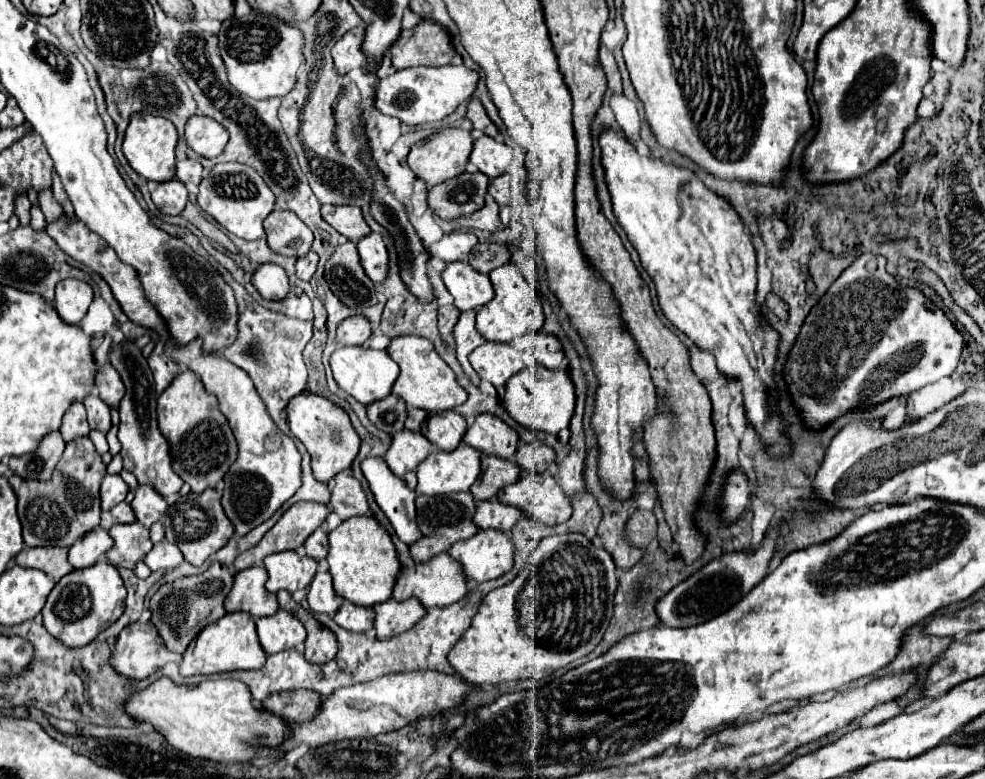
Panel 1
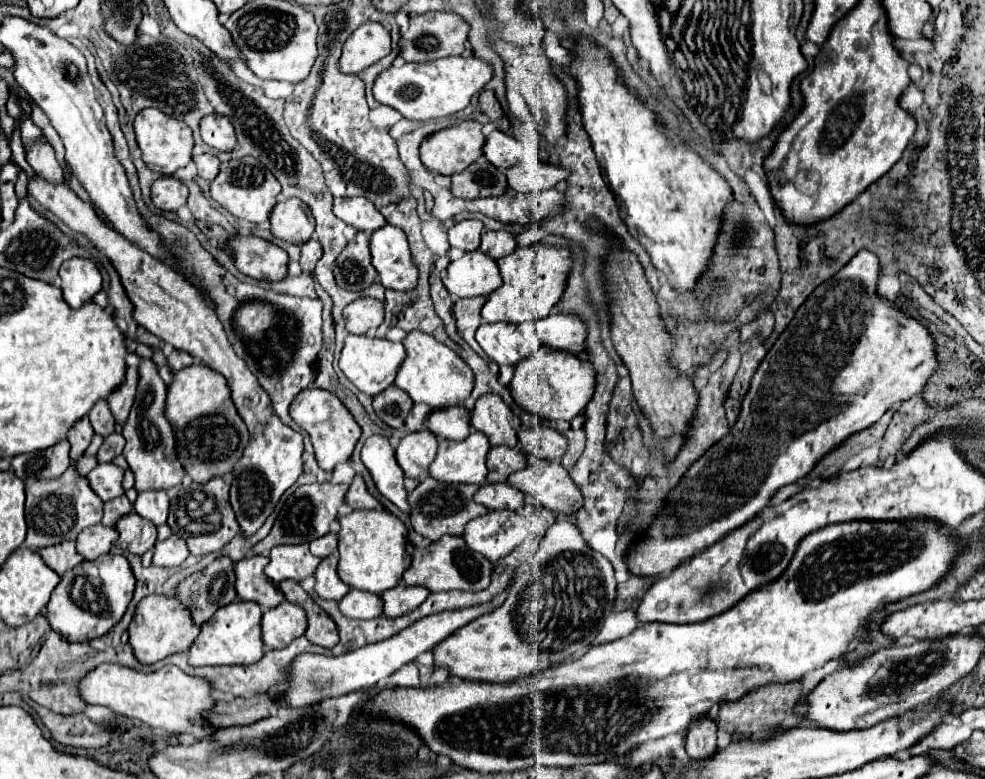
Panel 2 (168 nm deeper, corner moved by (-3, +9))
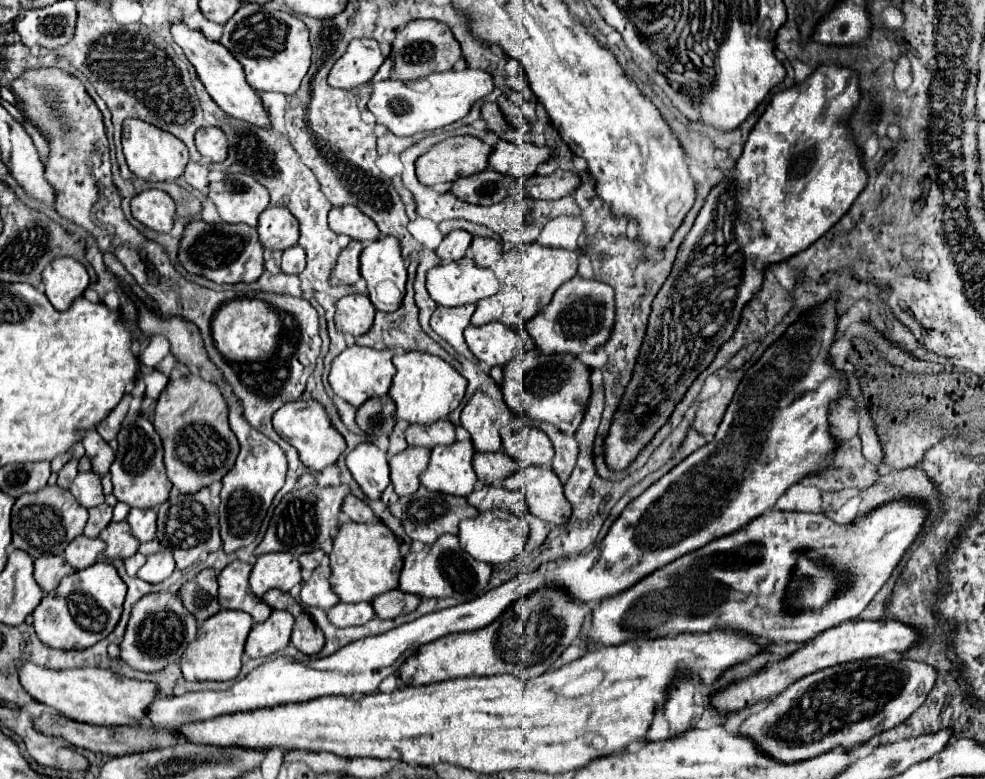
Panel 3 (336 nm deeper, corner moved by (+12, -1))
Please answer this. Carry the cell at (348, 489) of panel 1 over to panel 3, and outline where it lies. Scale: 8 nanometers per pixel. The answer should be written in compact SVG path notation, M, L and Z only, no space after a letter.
M348 494L348 496L344 498L342 512L348 514L350 520L354 520L354 522L374 522L374 520L376 520L374 512L372 512L362 500L358 500L358 498L352 496L352 494Z

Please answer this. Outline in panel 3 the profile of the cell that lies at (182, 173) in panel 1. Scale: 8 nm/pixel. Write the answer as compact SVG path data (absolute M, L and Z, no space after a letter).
M190 162L190 164L186 166L184 178L186 178L186 182L188 182L192 188L196 188L196 190L206 190L206 186L208 186L208 168L202 166L202 164Z

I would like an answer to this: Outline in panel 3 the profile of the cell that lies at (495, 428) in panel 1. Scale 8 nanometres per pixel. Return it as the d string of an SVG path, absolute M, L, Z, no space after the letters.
M476 392L462 410L462 426L470 432L474 448L478 452L498 452L500 442L500 422L496 422L496 408L492 400Z

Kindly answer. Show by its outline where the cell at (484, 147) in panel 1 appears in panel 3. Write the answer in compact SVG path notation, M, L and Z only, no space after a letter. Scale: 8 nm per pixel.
M500 140L492 154L488 156L488 164L490 168L496 168L496 172L506 174L506 176L514 176L514 178L528 178L536 172L538 164L546 162L552 156L552 150L548 146L538 148L532 142L528 142L528 146L520 148L516 144L504 142Z

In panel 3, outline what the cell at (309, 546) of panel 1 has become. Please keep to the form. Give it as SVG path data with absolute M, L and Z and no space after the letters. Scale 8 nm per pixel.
M314 550L314 552L302 554L298 560L300 560L300 566L302 566L304 570L314 570L314 568L318 568L318 566L322 564L324 552L322 552L322 550Z

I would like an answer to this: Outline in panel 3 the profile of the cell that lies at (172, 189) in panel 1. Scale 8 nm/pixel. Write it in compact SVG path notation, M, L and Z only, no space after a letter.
M142 190L132 198L132 216L156 232L172 230L174 210L174 200L164 190Z

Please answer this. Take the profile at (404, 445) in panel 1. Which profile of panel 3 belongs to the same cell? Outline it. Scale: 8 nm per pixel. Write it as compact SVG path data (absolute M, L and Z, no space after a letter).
M408 446L390 458L390 480L398 496L410 496L420 486L420 472L428 466L430 450L422 446Z

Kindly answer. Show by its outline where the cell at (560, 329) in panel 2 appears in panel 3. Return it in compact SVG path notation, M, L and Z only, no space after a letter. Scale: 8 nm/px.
M574 276L556 290L548 308L544 308L538 316L530 320L526 324L526 330L540 352L546 354L568 352L572 356L578 356L604 344L610 336L612 324L614 324L614 290L596 280Z

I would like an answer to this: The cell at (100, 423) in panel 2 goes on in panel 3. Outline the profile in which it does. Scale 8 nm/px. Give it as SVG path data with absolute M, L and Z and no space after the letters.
M88 430L84 434L84 440L82 440L84 448L86 448L86 456L92 460L92 466L94 466L94 472L98 476L104 476L114 460L114 452L112 448L102 440L102 436L96 432L96 430Z

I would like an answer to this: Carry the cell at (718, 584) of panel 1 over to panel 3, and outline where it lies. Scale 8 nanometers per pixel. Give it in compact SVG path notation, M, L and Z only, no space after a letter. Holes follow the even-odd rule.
M894 498L850 524L838 524L824 512L770 510L744 528L648 574L630 590L602 600L592 612L588 638L616 646L642 636L730 628L770 642L812 640L820 632L856 618L868 606L924 530L926 518L928 506L920 498ZM794 554L830 562L838 572L848 574L850 586L822 610L788 614L784 592L794 570Z

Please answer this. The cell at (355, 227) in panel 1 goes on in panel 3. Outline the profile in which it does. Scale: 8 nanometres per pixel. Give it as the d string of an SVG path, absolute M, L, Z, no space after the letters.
M354 206L332 208L328 212L328 226L336 234L346 234L358 242L374 242L380 236L376 224Z

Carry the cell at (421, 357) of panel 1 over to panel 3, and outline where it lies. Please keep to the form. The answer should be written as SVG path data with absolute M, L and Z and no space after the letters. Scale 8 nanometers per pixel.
M404 352L402 356L394 356L396 374L390 386L390 398L396 402L396 418L406 420L410 424L432 424L436 420L446 418L464 398L466 378L462 378L448 362L438 356L426 352Z

